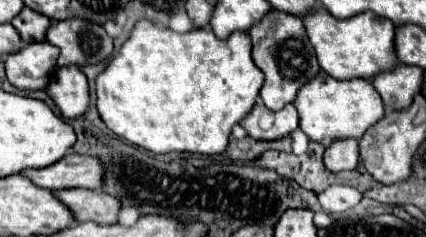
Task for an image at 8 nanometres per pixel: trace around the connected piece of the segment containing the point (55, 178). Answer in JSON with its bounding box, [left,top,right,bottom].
[23,154,103,188]

